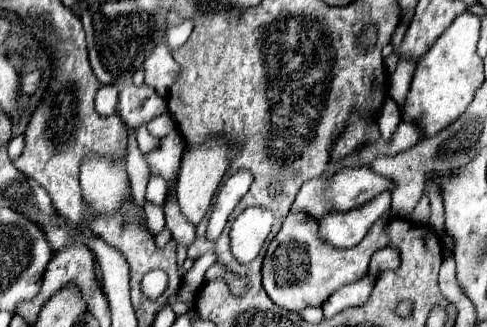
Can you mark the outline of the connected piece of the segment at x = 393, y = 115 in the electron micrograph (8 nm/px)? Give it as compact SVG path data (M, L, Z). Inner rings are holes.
M387 98L387 100L385 100L385 106L383 106L381 112L379 112L379 120L377 120L379 130L381 130L385 142L387 142L389 136L397 130L399 122L401 122L401 112L399 112L397 104L395 104L391 98Z

